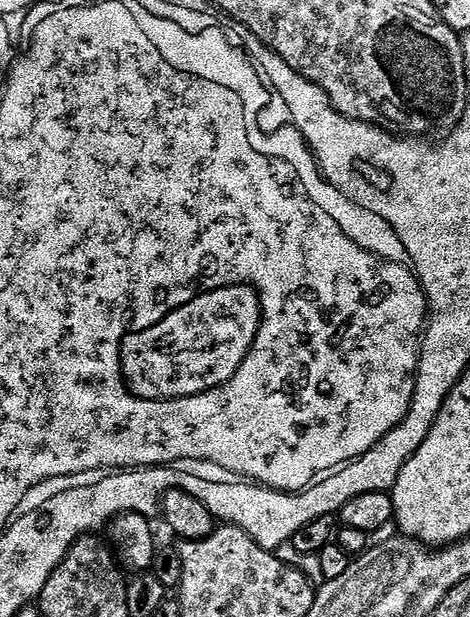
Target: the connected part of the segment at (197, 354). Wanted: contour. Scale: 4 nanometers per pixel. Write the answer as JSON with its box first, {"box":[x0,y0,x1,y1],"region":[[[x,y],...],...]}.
{"box":[121,284,261,400],"region":[[[249,284],[220,287],[197,295],[187,305],[148,327],[130,331],[122,341],[121,372],[135,396],[147,400],[182,399],[225,384],[250,356],[261,327],[261,299]]]}

